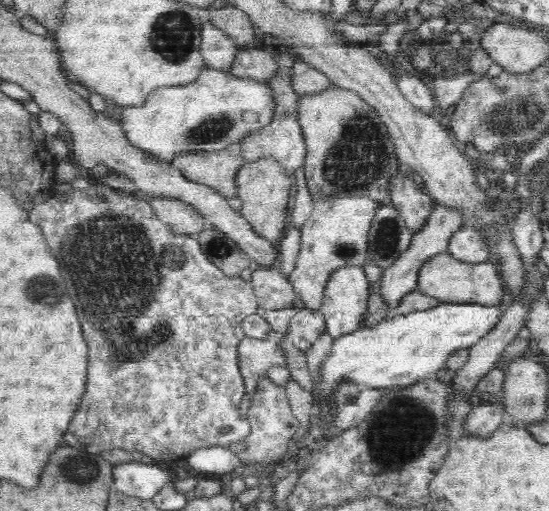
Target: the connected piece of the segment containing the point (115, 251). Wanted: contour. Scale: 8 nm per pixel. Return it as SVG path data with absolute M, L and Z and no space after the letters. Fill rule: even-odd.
M94 184L88 188L73 189L72 191L58 192L46 201L36 204L28 211L29 222L36 224L47 238L47 244L51 252L55 254L61 276L65 280L65 286L69 290L69 296L73 298L73 304L77 308L85 340L89 344L89 376L87 376L87 390L81 398L77 418L73 418L69 426L69 434L65 434L63 444L73 446L89 454L98 455L103 450L127 450L141 452L155 462L165 461L171 468L171 462L186 459L195 450L211 446L231 446L231 443L241 442L247 437L248 423L241 419L239 406L246 395L245 385L239 363L237 363L237 348L239 342L246 337L242 322L250 314L260 311L257 295L249 281L243 280L240 275L230 277L211 262L204 254L199 243L198 233L190 235L174 233L170 226L160 223L154 213L148 199L137 199L135 195L107 187L105 184ZM221 428L230 428L231 432L223 433Z

